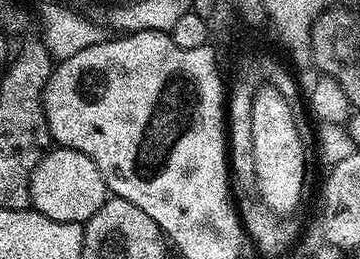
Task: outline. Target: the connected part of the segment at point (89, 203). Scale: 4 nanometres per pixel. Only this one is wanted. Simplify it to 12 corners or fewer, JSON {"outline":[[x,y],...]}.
{"outline":[[67,146],[47,150],[30,204],[85,224],[105,204],[100,168]]}

